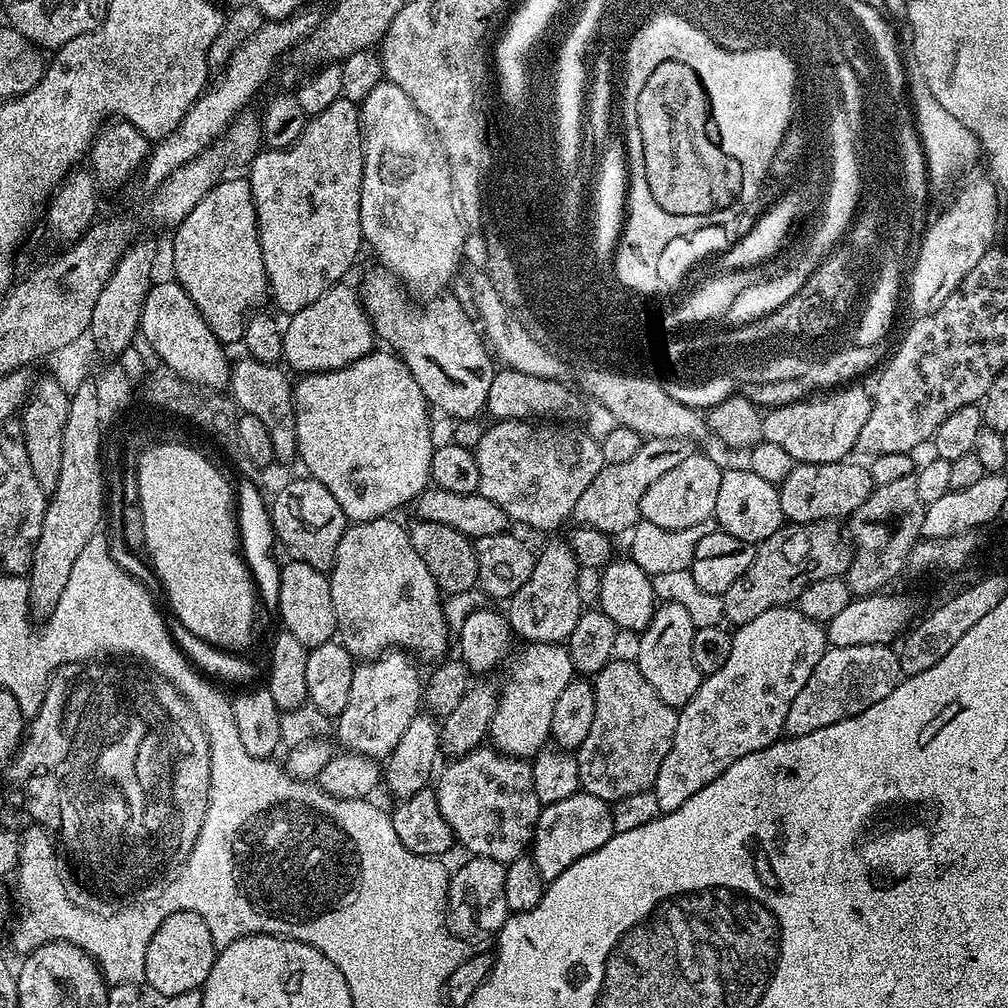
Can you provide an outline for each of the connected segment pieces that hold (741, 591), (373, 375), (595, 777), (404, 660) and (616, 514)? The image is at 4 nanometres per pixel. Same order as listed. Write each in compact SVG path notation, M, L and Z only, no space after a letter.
M835 520L785 523L777 532L770 534L770 538L755 545L754 562L750 562L750 566L746 566L746 574L742 574L742 578L736 579L730 590L724 592L724 620L732 626L751 622L753 618L758 618L758 614L766 614L766 610L795 605L810 582L840 576L852 561L851 551L846 550L845 544L844 552L843 543L841 525Z
M373 350L367 356L358 358L358 362L347 364L345 368L339 368L333 372L314 372L304 374L295 381L294 399L296 402L296 451L299 463L304 463L308 467L307 475L311 479L322 482L330 494L334 494L334 499L338 501L338 506L342 506L342 514L346 514L349 522L361 524L367 520L382 520L393 515L395 508L400 508L403 504L411 505L416 497L429 487L432 475L430 474L430 462L432 461L432 428L428 425L428 412L430 405L424 399L422 390L418 382L414 382L414 374L400 361L399 356L391 351Z
M631 659L609 660L608 665L596 673L591 686L594 690L594 722L590 722L590 734L586 734L586 742L582 742L582 746L575 753L581 789L609 802L636 796L639 792L647 793L658 774L658 766L662 766L662 758L670 754L677 709L666 706L666 702L658 698L654 686L650 686L650 682L642 678L639 668Z
M389 650L375 660L365 660L356 664L354 682L350 682L350 699L346 702L346 710L334 724L334 736L341 740L343 747L349 752L357 752L369 756L377 762L383 761L398 746L402 734L410 726L410 722L422 708L422 672L418 669L417 661L403 650Z
M654 438L645 439L638 446L638 450L627 462L617 464L605 464L604 469L586 486L585 492L578 497L578 502L574 506L571 519L577 525L594 530L602 530L609 534L616 532L627 533L641 519L640 503L642 494L662 474L674 470L678 462L686 462L686 458L694 455L694 444L690 440L682 438Z

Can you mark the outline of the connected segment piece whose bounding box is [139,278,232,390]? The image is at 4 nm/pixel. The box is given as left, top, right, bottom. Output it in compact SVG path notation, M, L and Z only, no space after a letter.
M167 278L153 283L146 294L142 306L139 335L156 351L163 367L175 376L181 376L187 384L194 384L205 390L224 390L229 387L232 364L226 353L225 345L211 332L194 306L194 302L181 284Z

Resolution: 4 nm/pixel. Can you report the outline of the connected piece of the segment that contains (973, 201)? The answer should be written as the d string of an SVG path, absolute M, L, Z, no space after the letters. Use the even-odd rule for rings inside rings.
M991 179L976 180L961 190L956 201L927 225L920 252L906 280L906 294L912 303L913 313L927 314L938 310L950 294L960 285L960 280L974 270L974 265L997 243L996 227L1000 224L1000 199Z

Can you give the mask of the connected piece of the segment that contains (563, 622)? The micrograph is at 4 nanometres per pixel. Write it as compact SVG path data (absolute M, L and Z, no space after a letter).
M567 539L552 540L538 552L534 570L530 570L530 578L526 578L520 589L506 601L508 625L519 639L521 636L524 642L534 644L559 644L567 641L574 626L578 626L582 611L576 585L580 570L572 553L572 545Z

